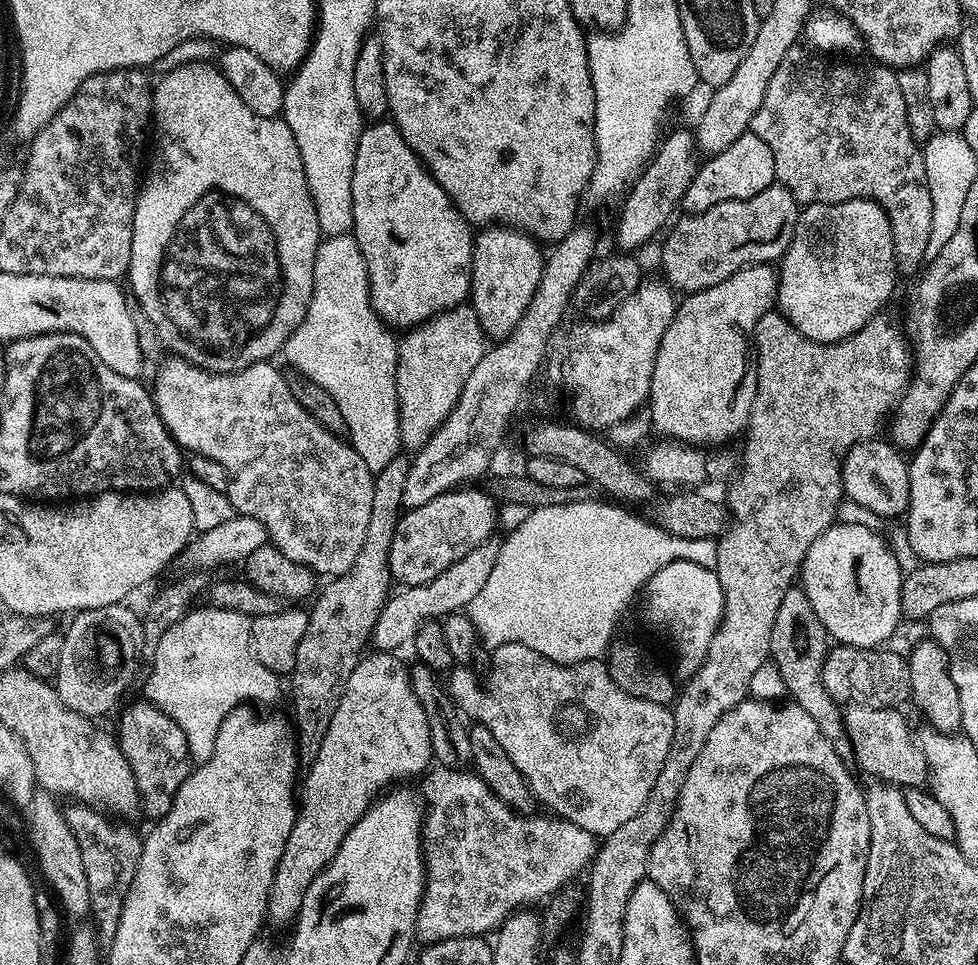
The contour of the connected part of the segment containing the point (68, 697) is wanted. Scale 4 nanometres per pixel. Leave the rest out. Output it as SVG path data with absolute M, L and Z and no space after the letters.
M127 603L111 604L94 610L75 613L71 617L72 625L68 632L63 633L64 645L62 646L62 662L58 665L58 674L54 681L56 693L78 714L89 718L104 716L120 700L120 695L132 684L136 671L142 663L141 652L143 650L143 626L141 617L128 609Z

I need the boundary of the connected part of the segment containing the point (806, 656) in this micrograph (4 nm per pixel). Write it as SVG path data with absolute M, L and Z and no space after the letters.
M793 586L786 590L786 594L782 594L778 618L774 618L774 630L770 634L770 646L771 663L775 664L778 674L782 674L782 682L791 703L806 710L806 714L810 714L810 718L818 722L818 730L826 734L841 759L851 761L852 744L848 741L848 731L844 728L841 705L830 698L822 682L824 659L830 651L830 637L818 614L814 614L814 606L810 606L810 598L806 598L803 587Z

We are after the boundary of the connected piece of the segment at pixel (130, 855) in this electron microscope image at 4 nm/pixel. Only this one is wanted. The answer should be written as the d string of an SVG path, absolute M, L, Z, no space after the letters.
M74 802L68 807L64 812L66 822L82 852L82 863L88 880L90 916L96 922L94 926L99 937L111 940L117 932L124 898L132 885L137 863L141 858L143 839L140 834L137 835L124 825L127 823L116 821L91 805Z

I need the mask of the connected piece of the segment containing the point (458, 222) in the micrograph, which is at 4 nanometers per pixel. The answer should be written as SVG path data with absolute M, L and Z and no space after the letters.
M391 119L369 123L358 138L354 154L354 222L351 235L356 237L366 258L372 308L389 328L407 330L469 299L472 291L473 225L454 206L454 202L438 186L428 167L410 150L406 138Z

